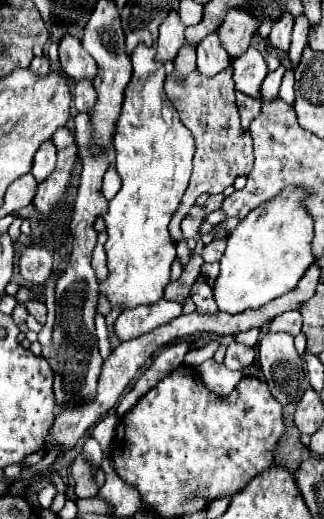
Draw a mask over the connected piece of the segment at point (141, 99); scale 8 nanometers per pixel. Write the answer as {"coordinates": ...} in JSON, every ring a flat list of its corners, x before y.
{"coordinates":[[138,45,130,55,132,61,132,79,124,91,122,111,116,123,114,133,114,147,116,147,116,169,122,179,122,187,116,197,108,203,108,211,104,215,108,241,104,245,108,255,108,279,100,285,100,293,108,297,114,305,122,305,124,309,150,305,164,297,164,287,170,283,170,265,176,259,176,243,170,239,168,223,176,213,180,199,188,187,190,171,192,171,192,157,196,151,192,133,180,121,178,111,174,109,172,101,164,93,164,79,166,69,164,63,156,59,154,45]]}

